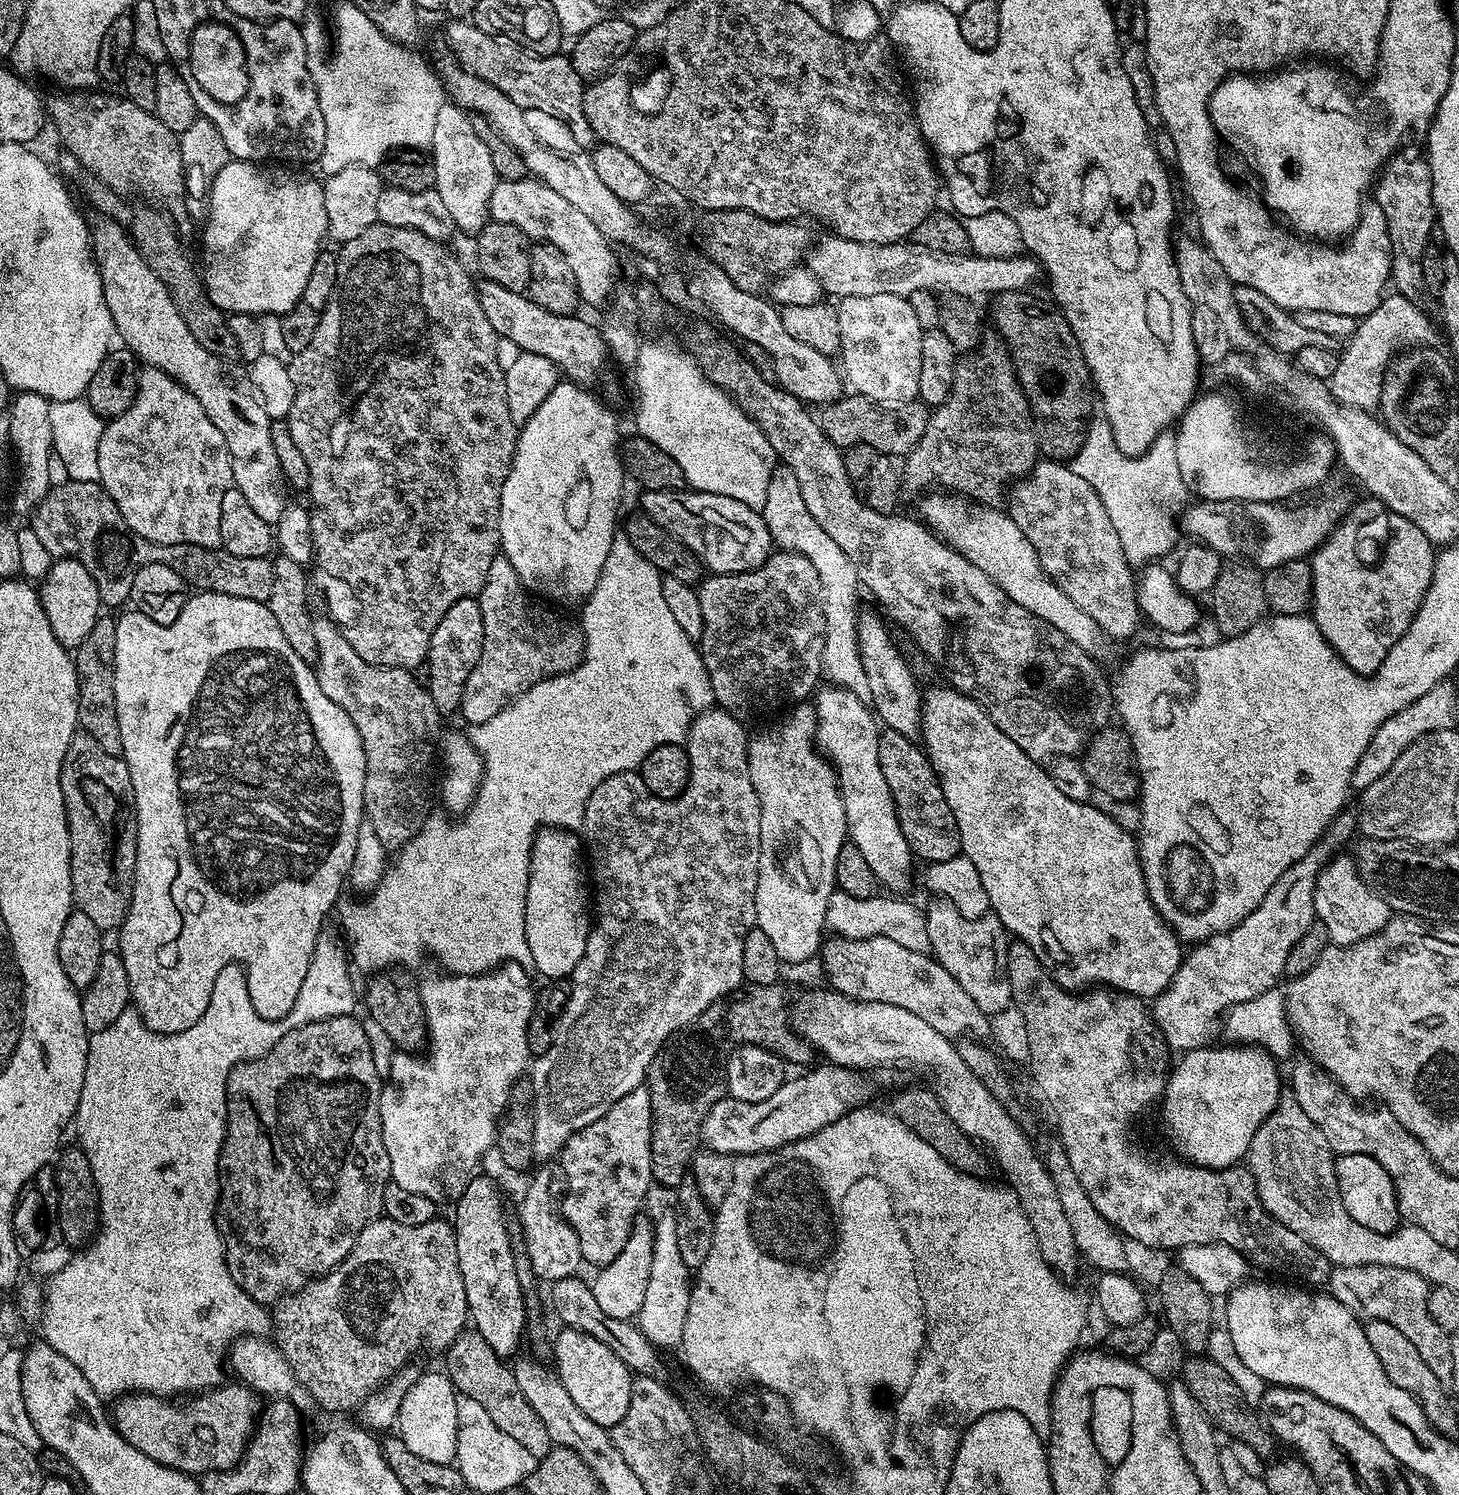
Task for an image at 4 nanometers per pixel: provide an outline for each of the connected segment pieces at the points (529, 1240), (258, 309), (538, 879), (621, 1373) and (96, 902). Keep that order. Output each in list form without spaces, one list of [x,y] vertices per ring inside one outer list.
[[[544,1162],[539,1167],[531,1173],[532,1181],[520,1204],[520,1224],[524,1227],[522,1248],[530,1258],[532,1273],[541,1281],[551,1282],[581,1271],[582,1246],[578,1246],[578,1234],[564,1218],[564,1194],[568,1191],[564,1172],[556,1162]]]
[[[229,159],[222,170],[218,170],[206,201],[206,219],[203,221],[202,279],[210,302],[214,302],[214,306],[218,306],[221,312],[257,318],[282,317],[303,301],[310,270],[314,270],[314,262],[322,251],[320,239],[325,239],[328,215],[323,183],[312,176],[303,176],[300,172],[303,171],[233,159]]]
[[[543,827],[532,837],[532,857],[530,858],[530,870],[528,871],[528,889],[526,890],[526,942],[530,942],[530,958],[532,968],[540,971],[548,980],[562,980],[571,977],[572,971],[578,966],[582,954],[586,954],[586,942],[588,932],[592,929],[594,920],[590,915],[590,880],[586,875],[586,856],[582,851],[582,840],[575,831],[567,828]]]
[[[561,1327],[561,1332],[554,1336],[554,1343],[550,1352],[556,1355],[554,1372],[566,1386],[566,1394],[574,1398],[574,1406],[590,1418],[598,1426],[611,1429],[622,1418],[626,1418],[626,1410],[630,1410],[630,1390],[634,1373],[610,1350],[610,1346],[600,1342],[597,1338],[592,1338],[590,1334],[583,1333],[582,1330]]]
[[[80,730],[66,750],[60,781],[62,798],[66,806],[66,822],[70,830],[72,902],[78,911],[92,919],[94,926],[98,926],[101,933],[108,934],[111,928],[112,931],[119,929],[124,923],[132,897],[132,879],[136,873],[138,830],[130,770],[123,758],[106,754],[106,750],[102,750],[102,746],[98,746],[98,742],[90,738],[90,734]]]

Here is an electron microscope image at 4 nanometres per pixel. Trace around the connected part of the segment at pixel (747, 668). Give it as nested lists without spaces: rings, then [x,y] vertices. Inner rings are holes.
[[[783,550],[773,551],[772,555],[762,566],[758,566],[749,572],[729,572],[727,574],[712,574],[700,581],[696,597],[702,606],[702,634],[698,641],[700,656],[710,678],[712,695],[715,703],[731,714],[735,720],[749,722],[755,716],[764,716],[775,708],[787,709],[797,702],[804,702],[817,691],[822,680],[824,663],[822,662],[822,650],[824,649],[824,635],[826,634],[826,618],[824,617],[824,603],[822,602],[822,582],[818,582],[818,570],[814,570],[810,558],[806,558],[797,552],[786,552]]]

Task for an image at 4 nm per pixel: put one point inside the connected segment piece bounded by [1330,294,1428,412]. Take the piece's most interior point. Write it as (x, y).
(1397, 324)

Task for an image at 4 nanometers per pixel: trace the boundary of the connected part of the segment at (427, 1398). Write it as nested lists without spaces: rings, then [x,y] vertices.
[[[421,1371],[418,1382],[414,1382],[410,1390],[406,1390],[406,1398],[402,1398],[400,1407],[398,1435],[410,1452],[418,1458],[449,1465],[455,1461],[458,1438],[457,1395],[452,1379],[443,1371]]]

